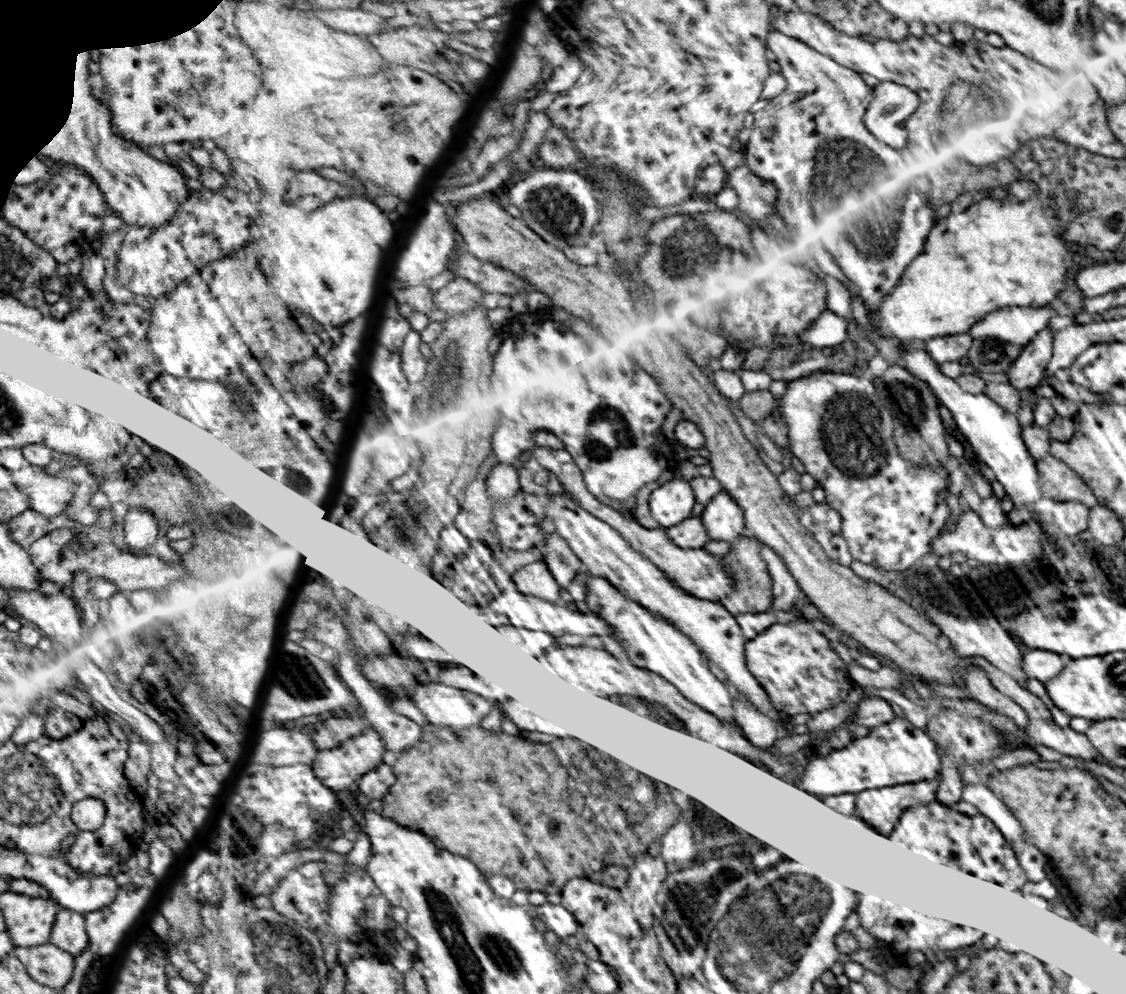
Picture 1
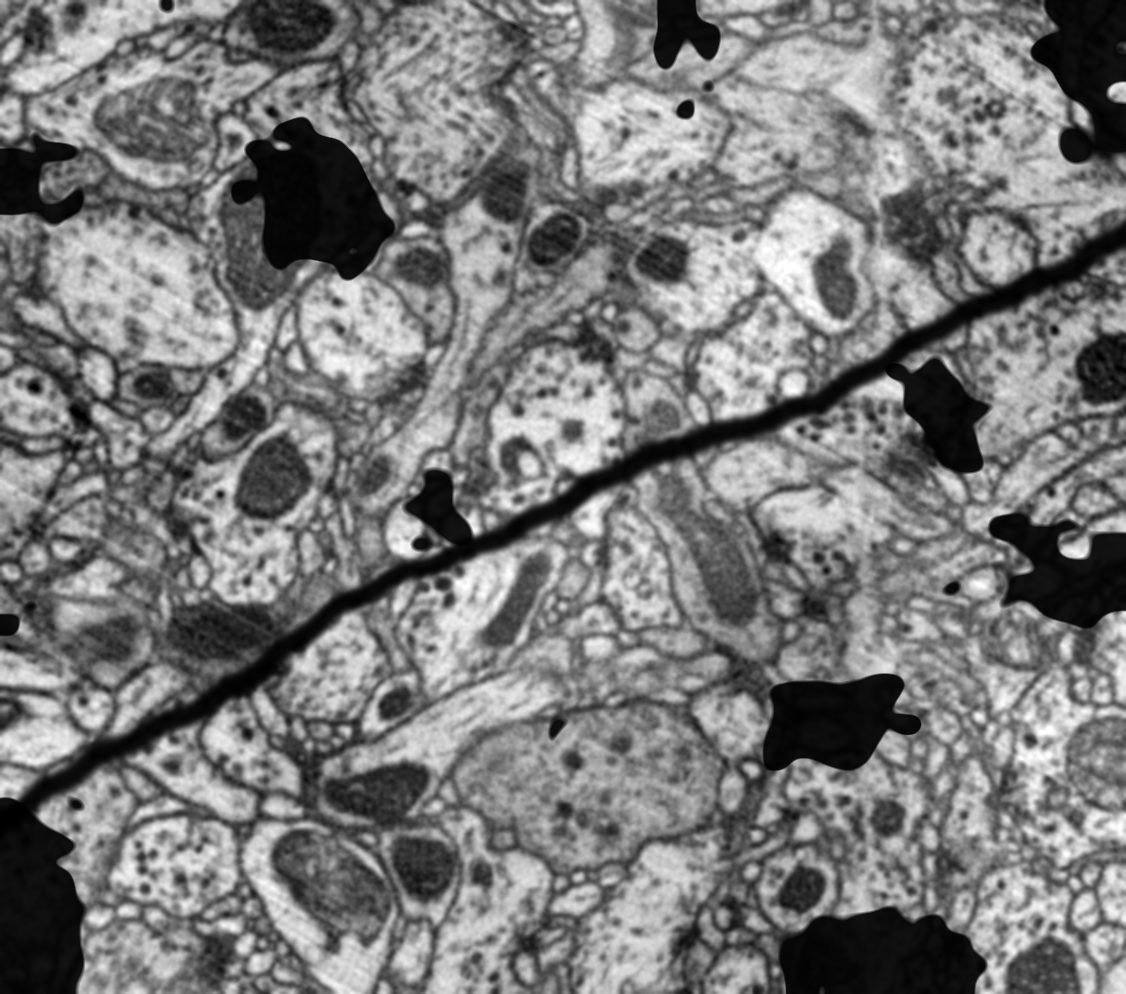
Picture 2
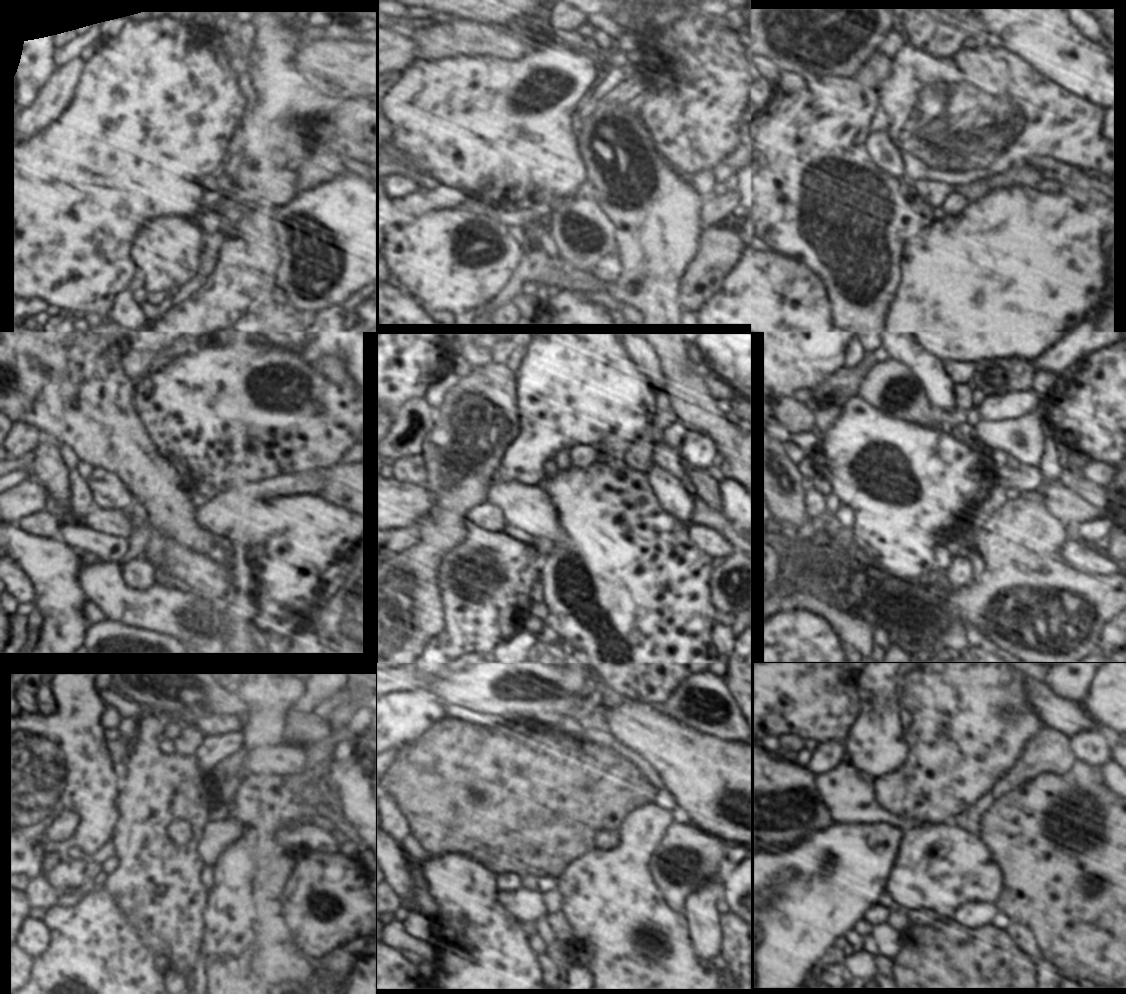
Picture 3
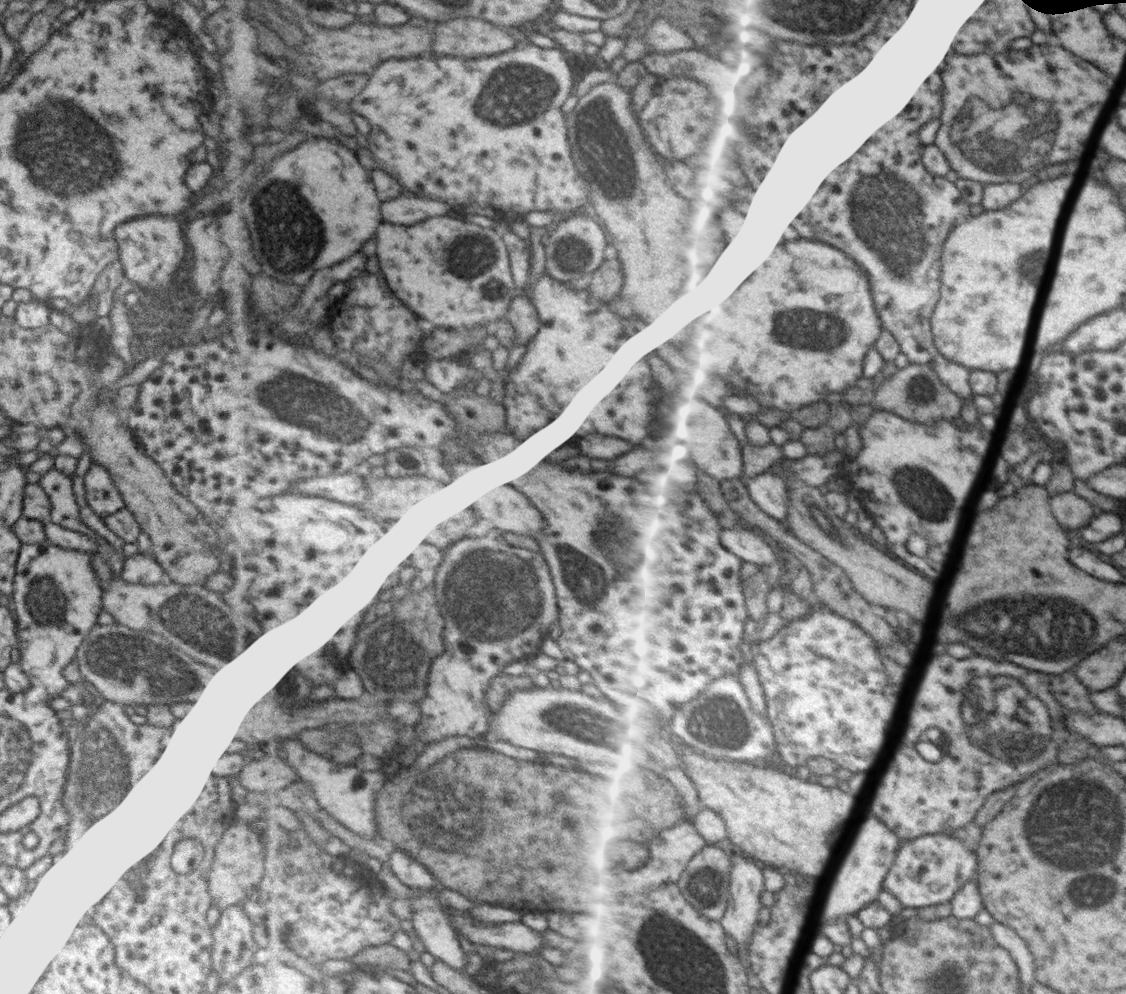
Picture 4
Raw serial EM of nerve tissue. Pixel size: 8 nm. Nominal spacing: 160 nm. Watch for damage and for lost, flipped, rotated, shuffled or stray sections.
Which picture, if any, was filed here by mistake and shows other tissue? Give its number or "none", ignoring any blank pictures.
none

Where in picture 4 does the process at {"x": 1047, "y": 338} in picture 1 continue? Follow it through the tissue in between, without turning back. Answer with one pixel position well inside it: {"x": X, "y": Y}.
{"x": 1105, "y": 333}

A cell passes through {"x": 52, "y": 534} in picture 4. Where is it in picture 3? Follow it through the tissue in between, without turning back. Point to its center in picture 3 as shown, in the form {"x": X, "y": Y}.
{"x": 109, "y": 548}

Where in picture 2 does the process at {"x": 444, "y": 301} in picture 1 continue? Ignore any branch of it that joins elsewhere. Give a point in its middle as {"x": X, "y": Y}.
{"x": 634, "y": 329}

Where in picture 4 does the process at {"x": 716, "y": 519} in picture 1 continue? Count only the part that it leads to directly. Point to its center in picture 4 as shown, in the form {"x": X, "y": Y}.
{"x": 770, "y": 493}

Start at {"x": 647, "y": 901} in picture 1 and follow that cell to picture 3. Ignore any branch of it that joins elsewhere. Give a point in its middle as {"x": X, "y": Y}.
{"x": 647, "y": 971}

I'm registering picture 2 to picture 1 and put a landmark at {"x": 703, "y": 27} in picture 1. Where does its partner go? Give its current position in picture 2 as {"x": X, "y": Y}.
{"x": 414, "y": 54}

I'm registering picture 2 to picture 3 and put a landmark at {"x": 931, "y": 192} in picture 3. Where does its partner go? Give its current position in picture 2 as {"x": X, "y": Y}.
{"x": 184, "y": 191}

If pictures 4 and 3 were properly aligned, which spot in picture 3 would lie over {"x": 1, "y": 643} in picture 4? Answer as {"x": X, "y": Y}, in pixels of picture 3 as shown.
{"x": 9, "y": 642}

